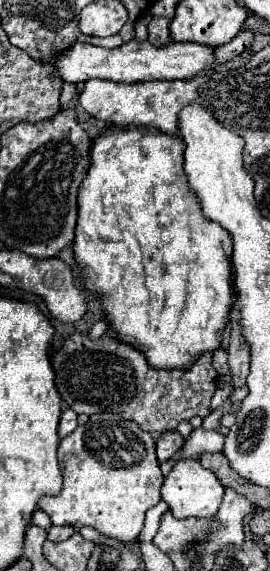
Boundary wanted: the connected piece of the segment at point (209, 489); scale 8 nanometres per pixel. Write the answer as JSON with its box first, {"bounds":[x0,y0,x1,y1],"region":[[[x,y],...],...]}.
{"bounds":[161,460,225,518],"region":[[[177,460],[171,472],[165,476],[163,488],[161,488],[161,498],[167,502],[171,514],[175,518],[213,518],[221,506],[221,498],[225,494],[225,488],[221,482],[215,478],[215,474],[207,468],[201,466],[199,460]]]}

